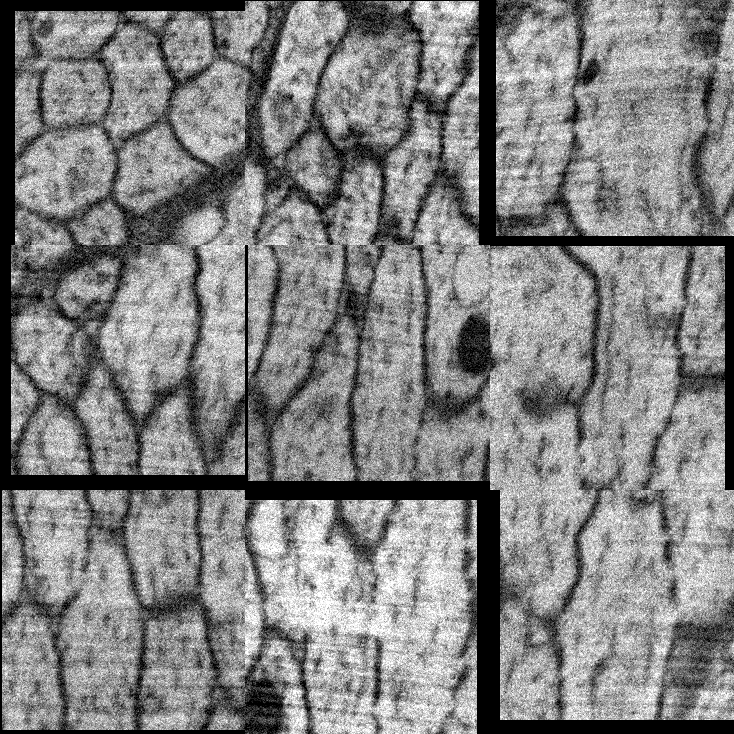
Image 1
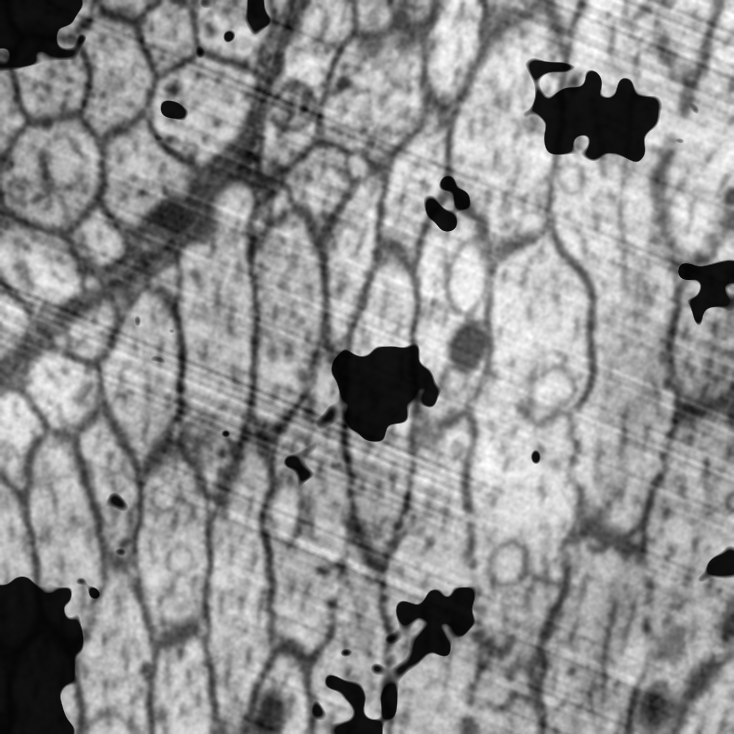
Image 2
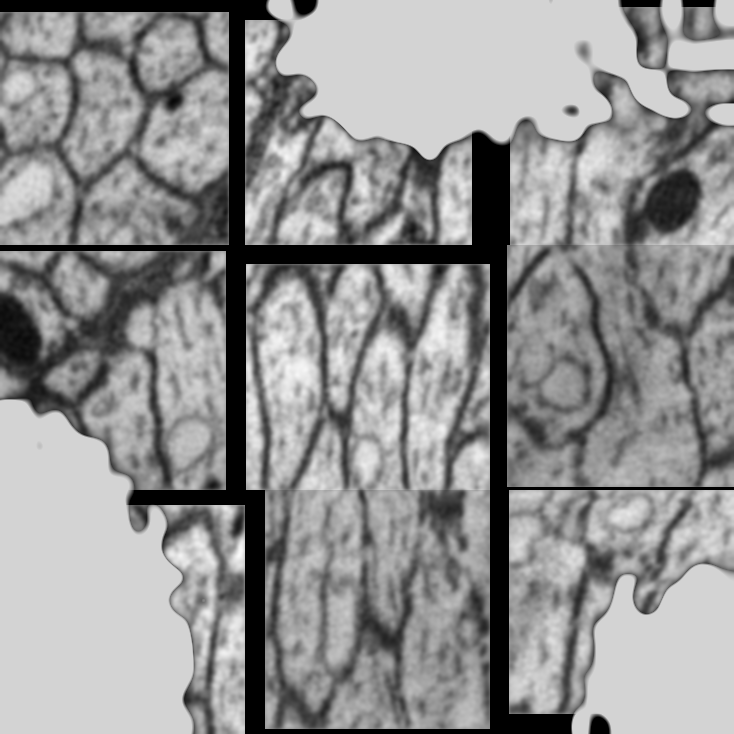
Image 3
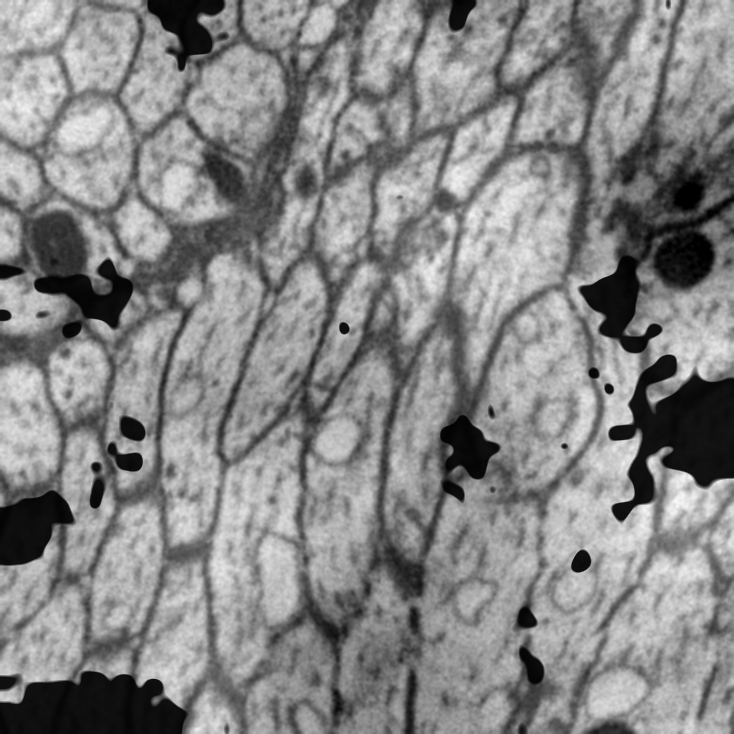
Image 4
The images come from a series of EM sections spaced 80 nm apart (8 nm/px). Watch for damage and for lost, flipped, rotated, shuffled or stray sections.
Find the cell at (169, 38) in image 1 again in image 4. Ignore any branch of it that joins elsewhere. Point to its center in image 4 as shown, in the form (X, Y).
(213, 25)

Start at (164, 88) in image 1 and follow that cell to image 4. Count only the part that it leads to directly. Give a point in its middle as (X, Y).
(156, 89)

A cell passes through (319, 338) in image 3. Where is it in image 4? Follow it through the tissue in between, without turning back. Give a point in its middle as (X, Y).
(287, 344)

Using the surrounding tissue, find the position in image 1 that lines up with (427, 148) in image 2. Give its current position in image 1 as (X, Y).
(417, 164)

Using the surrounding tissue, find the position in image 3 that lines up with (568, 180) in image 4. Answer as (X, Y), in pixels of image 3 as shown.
(556, 146)

